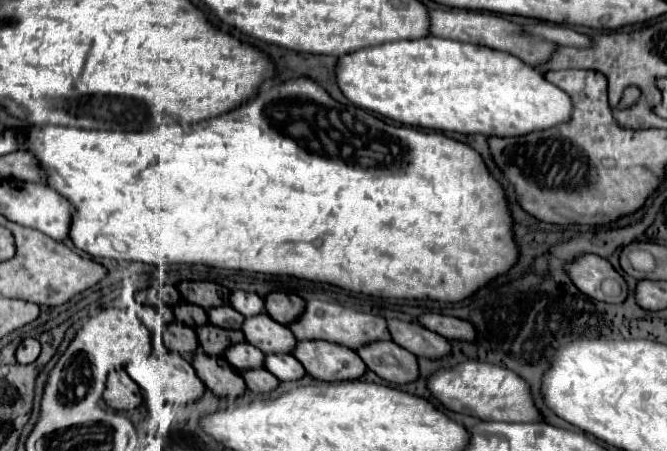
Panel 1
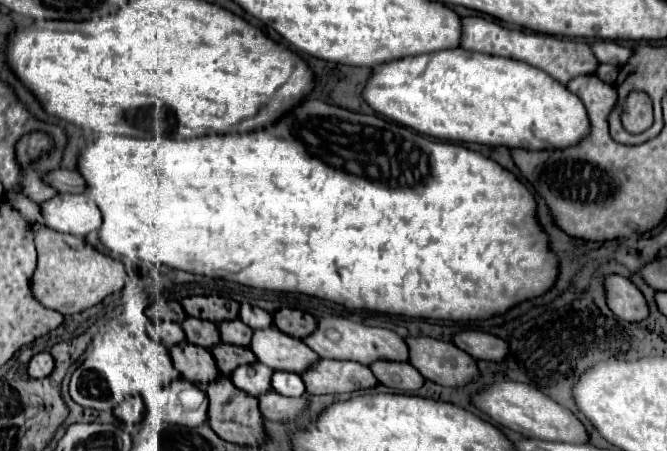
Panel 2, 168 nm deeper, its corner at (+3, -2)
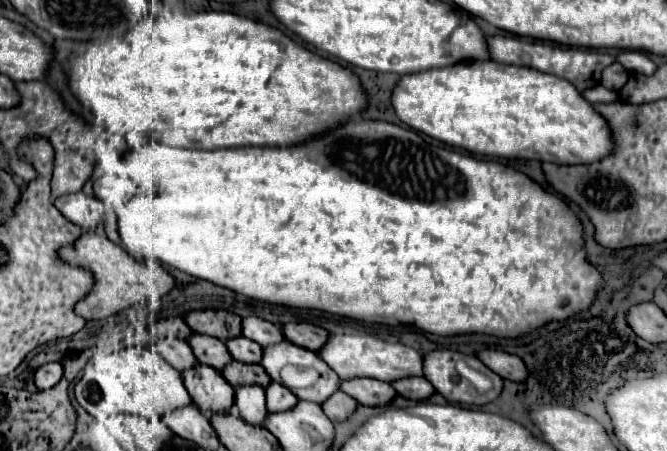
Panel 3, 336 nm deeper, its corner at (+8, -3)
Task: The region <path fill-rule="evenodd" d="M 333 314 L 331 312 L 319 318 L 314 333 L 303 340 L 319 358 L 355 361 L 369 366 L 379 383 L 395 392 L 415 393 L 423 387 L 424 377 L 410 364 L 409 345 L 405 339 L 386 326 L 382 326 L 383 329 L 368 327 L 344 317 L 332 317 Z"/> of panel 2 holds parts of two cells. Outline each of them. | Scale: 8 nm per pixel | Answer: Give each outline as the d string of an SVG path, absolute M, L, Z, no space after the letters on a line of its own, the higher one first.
M334 313L324 315L317 320L314 333L303 340L306 346L318 354L321 359L355 361L370 366L375 360L390 360L391 362L409 362L410 352L406 340L386 326L368 327L354 323L344 317L332 317Z
M375 360L369 366L379 383L395 392L415 393L424 385L424 377L410 362L399 363L390 360Z

